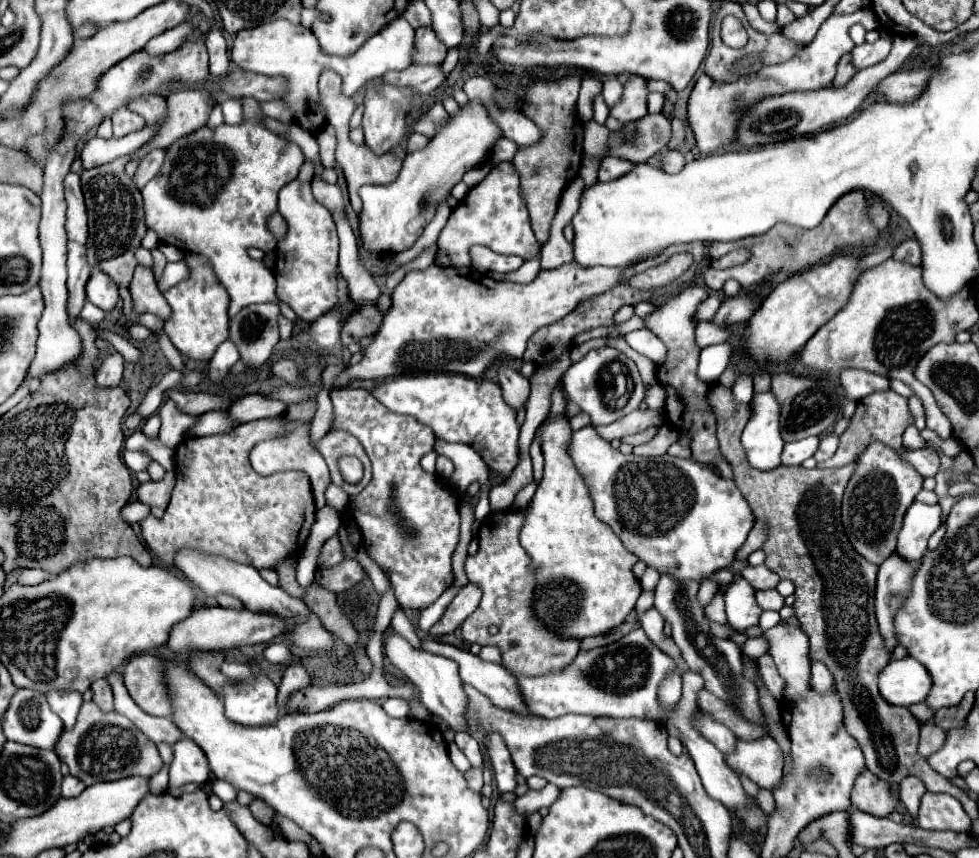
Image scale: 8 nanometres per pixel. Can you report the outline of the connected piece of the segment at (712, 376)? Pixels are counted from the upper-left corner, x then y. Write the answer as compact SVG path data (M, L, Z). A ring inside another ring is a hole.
M728 343L710 345L702 349L698 363L698 379L704 382L716 382L726 369L736 347Z

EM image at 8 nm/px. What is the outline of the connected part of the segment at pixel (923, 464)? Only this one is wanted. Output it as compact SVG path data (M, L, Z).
M924 447L919 451L906 451L904 459L914 465L914 469L922 475L922 477L934 477L940 466L940 459L935 450L930 447Z

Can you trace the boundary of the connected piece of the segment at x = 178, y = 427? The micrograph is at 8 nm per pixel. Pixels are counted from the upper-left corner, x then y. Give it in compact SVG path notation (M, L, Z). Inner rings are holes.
M166 401L166 403L160 407L158 415L160 415L160 419L162 419L160 441L162 441L162 445L166 445L166 447L176 447L176 445L184 439L186 427L190 427L190 425L196 421L196 417L180 413L172 401Z

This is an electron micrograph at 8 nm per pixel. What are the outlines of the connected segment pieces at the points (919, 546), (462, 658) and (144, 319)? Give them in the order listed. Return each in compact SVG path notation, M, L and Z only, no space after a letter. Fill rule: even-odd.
M914 501L904 515L896 553L906 561L920 561L926 553L928 537L940 527L940 515L942 511L938 505L924 505Z
M422 639L422 649L424 651L430 651L430 653L436 653L436 655L442 655L446 659L454 659L458 663L458 671L462 675L462 681L476 687L480 693L484 693L496 707L502 707L502 709L510 709L510 711L516 711L516 713L522 713L522 715L528 715L526 711L526 705L522 703L520 699L520 691L518 691L518 683L514 679L514 675L510 671L506 671L506 667L498 665L498 663L490 663L490 661L484 661L480 659L478 655L470 653L470 651L462 651L454 645L448 645L448 643L440 643L440 641L434 641L434 639Z
M144 313L144 315L140 315L136 321L128 321L126 323L126 327L130 327L130 325L134 325L134 323L140 323L140 325L144 325L144 327L148 327L152 333L162 333L162 323L164 321L160 321L156 315L152 315L152 313Z

